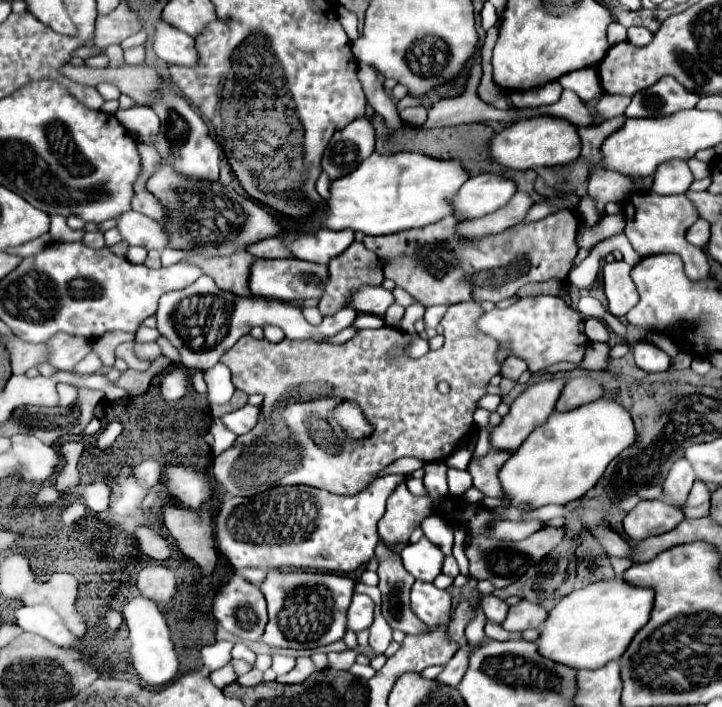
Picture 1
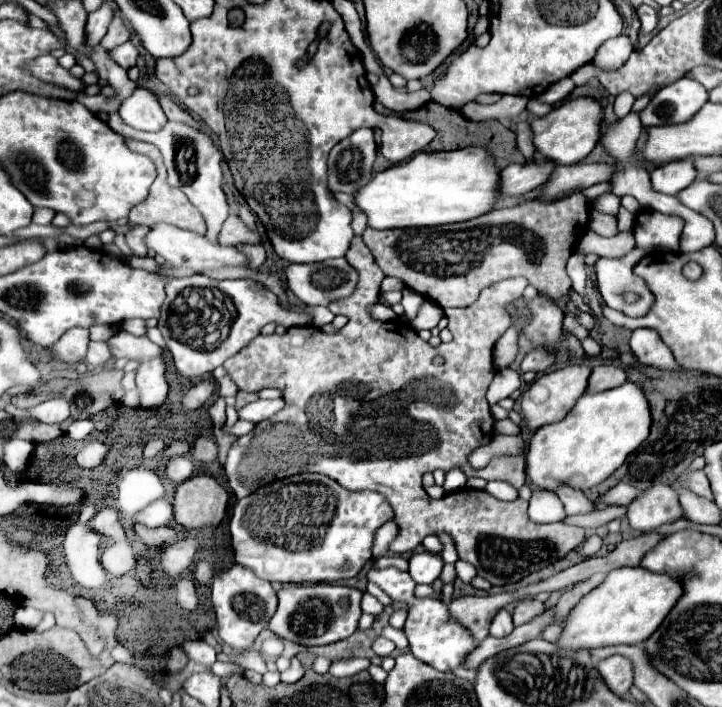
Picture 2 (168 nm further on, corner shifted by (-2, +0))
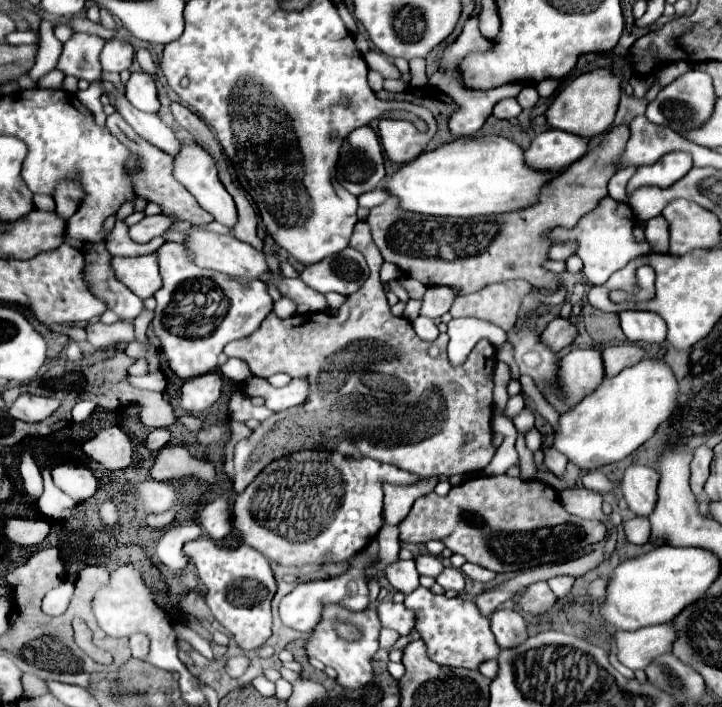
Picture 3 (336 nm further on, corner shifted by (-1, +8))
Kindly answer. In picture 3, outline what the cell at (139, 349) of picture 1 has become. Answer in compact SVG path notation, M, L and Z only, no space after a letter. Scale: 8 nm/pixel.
M120 320L114 324L102 324L102 322L88 324L86 332L88 332L88 342L98 350L116 344L130 344L136 340L132 322L120 322Z

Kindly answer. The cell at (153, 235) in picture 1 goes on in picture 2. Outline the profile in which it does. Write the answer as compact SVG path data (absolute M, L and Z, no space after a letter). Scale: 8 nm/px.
M169 224L153 226L147 236L147 248L165 258L171 266L185 266L191 270L217 270L223 266L247 266L247 256L239 252L235 246L223 246L219 242L209 242L205 236L195 234L191 230L181 230Z

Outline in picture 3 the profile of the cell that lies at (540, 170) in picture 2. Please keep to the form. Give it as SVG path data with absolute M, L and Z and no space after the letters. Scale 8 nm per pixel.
M546 130L524 152L526 164L538 172L558 172L586 154L588 140L562 130Z

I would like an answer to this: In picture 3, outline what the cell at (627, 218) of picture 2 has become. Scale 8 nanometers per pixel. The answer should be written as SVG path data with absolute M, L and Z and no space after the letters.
M674 152L666 154L666 158L658 160L652 166L640 166L636 174L628 180L626 194L628 197L640 186L658 186L668 188L674 182L678 182L682 176L688 174L692 168L692 158L686 152Z

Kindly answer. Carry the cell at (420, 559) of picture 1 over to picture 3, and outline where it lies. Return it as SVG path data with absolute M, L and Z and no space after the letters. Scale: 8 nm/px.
M422 554L422 556L418 556L414 562L416 562L418 574L422 574L422 576L432 576L432 578L436 578L436 576L444 570L442 560L436 558L436 556L432 556L432 554Z

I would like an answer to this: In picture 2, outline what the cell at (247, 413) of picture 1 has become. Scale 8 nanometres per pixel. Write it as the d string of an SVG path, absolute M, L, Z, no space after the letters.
M283 398L257 400L257 402L247 404L245 408L241 408L241 410L239 410L239 418L251 420L251 422L261 422L261 420L267 420L267 418L275 416L279 410L283 410L283 406L285 406Z

